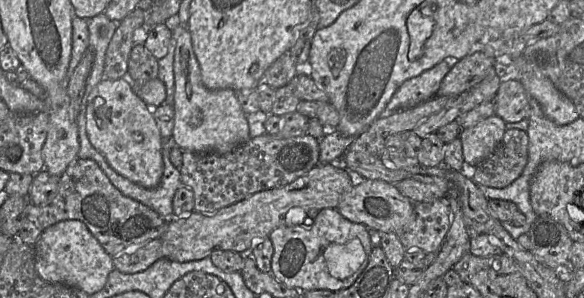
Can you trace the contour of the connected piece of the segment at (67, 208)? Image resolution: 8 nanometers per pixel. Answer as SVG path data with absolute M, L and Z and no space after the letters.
M79 157L60 176L54 199L46 205L29 203L25 218L41 231L64 220L80 220L112 258L161 237L170 221L141 202L123 195L94 160Z

